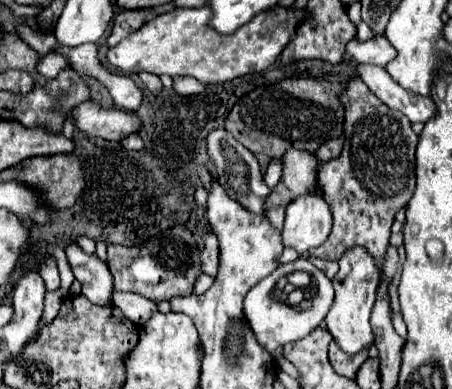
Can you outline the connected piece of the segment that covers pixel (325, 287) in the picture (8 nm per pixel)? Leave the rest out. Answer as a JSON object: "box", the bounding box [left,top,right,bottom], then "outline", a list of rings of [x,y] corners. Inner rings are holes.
{"box":[243,258,333,354],"outline":[[[297,258],[297,260],[291,262],[291,264],[281,264],[275,272],[271,272],[265,280],[261,280],[259,284],[255,284],[255,286],[247,292],[247,296],[245,296],[245,300],[243,300],[243,314],[245,314],[245,318],[247,318],[249,328],[253,330],[255,338],[257,338],[257,342],[259,342],[269,354],[275,354],[275,352],[279,350],[279,346],[285,346],[287,342],[299,340],[299,338],[307,336],[311,330],[315,330],[315,328],[321,324],[321,320],[325,318],[327,308],[331,306],[331,302],[333,302],[333,284],[331,284],[331,280],[329,280],[319,268],[315,268],[311,262],[307,262],[305,258]],[[293,270],[309,272],[309,274],[311,274],[311,280],[313,280],[315,286],[317,286],[315,300],[311,302],[309,308],[287,306],[285,302],[277,302],[277,300],[273,300],[273,296],[271,296],[271,292],[273,292],[277,280],[279,280],[281,276],[291,274]]]}

